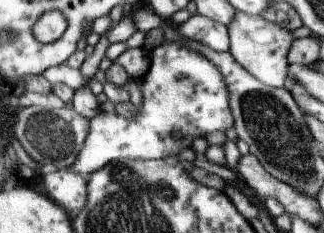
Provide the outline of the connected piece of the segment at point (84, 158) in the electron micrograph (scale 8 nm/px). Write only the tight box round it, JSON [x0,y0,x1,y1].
[73,41,235,174]

